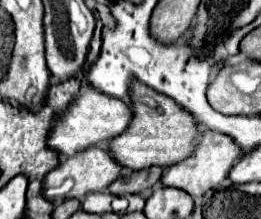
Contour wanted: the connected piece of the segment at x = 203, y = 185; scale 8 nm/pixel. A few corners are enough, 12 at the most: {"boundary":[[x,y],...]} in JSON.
{"boundary":[[204,132],[196,152],[162,184],[194,198],[214,190],[242,158],[230,136]]}

